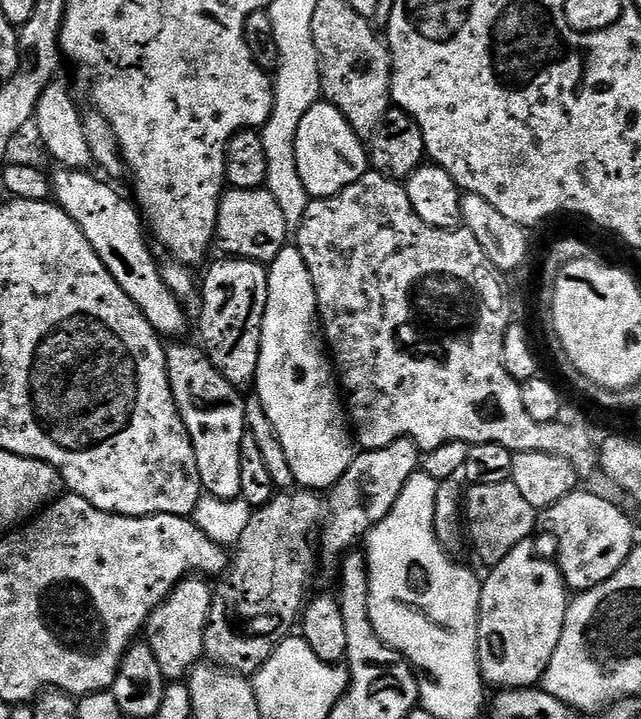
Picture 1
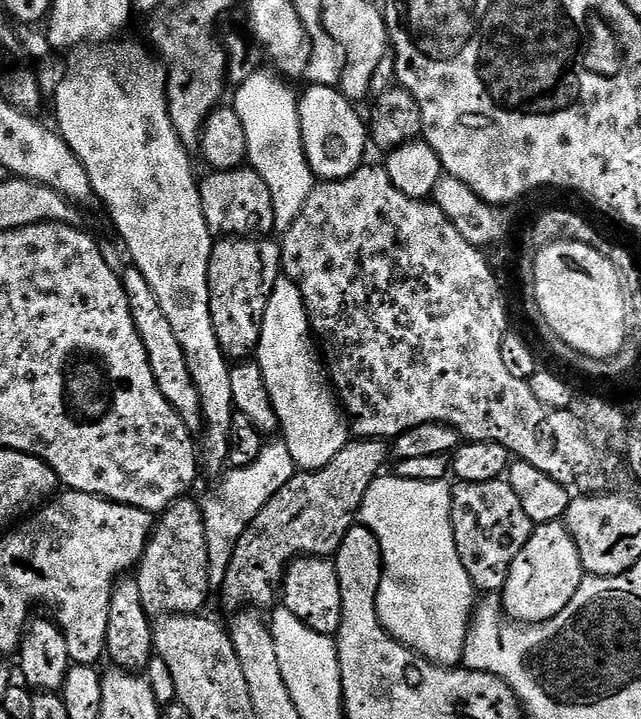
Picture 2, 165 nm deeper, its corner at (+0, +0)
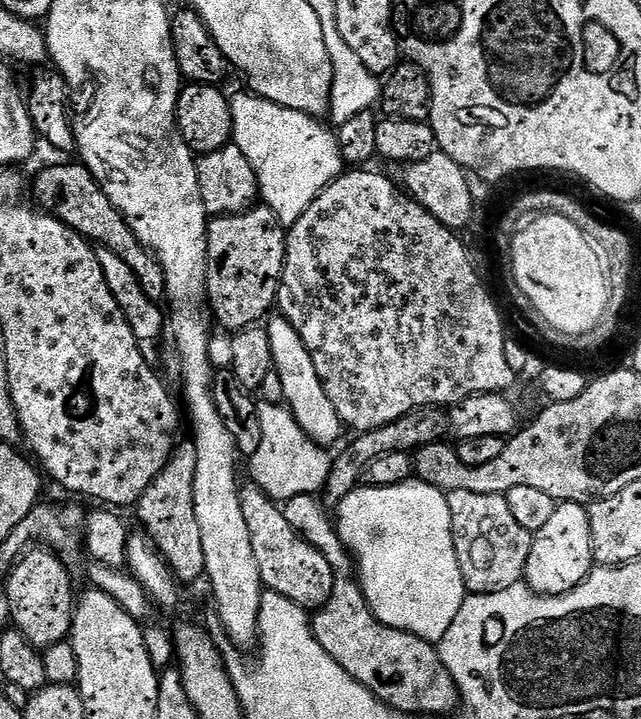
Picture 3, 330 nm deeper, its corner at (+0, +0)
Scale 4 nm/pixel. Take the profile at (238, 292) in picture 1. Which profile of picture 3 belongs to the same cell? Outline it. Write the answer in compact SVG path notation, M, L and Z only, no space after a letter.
M253 206L247 212L238 213L237 216L218 216L209 219L208 303L215 323L219 327L221 324L228 334L235 334L244 328L259 325L273 311L280 295L280 279L284 273L287 245L285 225L281 224L278 217L267 206Z

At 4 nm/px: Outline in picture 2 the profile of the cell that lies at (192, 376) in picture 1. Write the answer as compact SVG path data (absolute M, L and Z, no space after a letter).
M128 266L122 272L126 298L130 302L130 318L134 318L134 326L142 338L142 346L146 346L146 354L150 358L150 370L154 370L154 382L158 382L158 390L174 406L182 422L193 434L201 431L204 423L204 411L200 405L200 395L190 378L190 370L186 366L186 358L182 354L182 346L178 346L178 338L174 338L174 329L166 314L158 306L158 298L154 298L154 290L150 290L150 282L142 278L142 274L134 266Z

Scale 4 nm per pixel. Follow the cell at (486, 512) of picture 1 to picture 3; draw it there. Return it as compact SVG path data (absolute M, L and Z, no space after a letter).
M454 490L447 493L447 498L452 515L454 550L458 554L458 566L462 570L465 589L472 594L498 594L498 590L510 590L510 586L521 583L532 550L533 533L522 530L522 526L514 519L507 495L474 494L474 490Z

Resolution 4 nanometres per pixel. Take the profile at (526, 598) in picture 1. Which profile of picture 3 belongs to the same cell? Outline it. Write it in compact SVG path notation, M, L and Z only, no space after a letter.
M557 503L546 526L532 537L532 550L524 571L524 580L541 596L564 596L581 584L594 567L590 518L584 504Z

